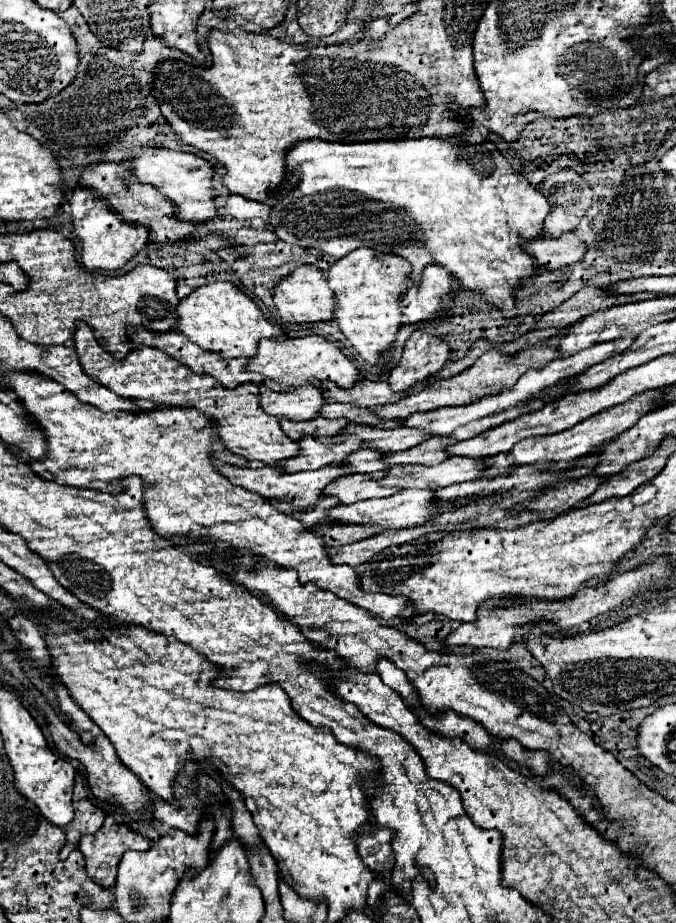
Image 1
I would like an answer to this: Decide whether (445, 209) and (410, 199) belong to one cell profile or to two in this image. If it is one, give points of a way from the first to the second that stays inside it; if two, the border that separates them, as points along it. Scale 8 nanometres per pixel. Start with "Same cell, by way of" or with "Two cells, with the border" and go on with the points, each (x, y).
Same cell, by way of (430, 200)

